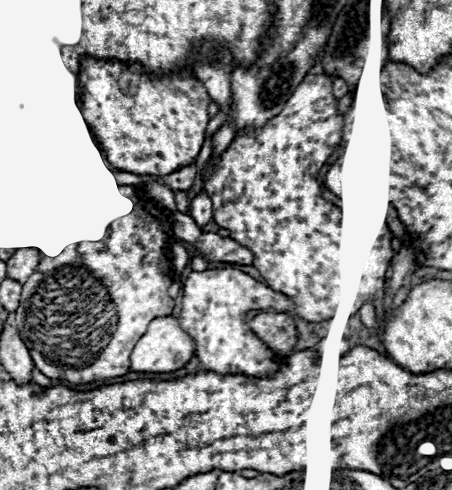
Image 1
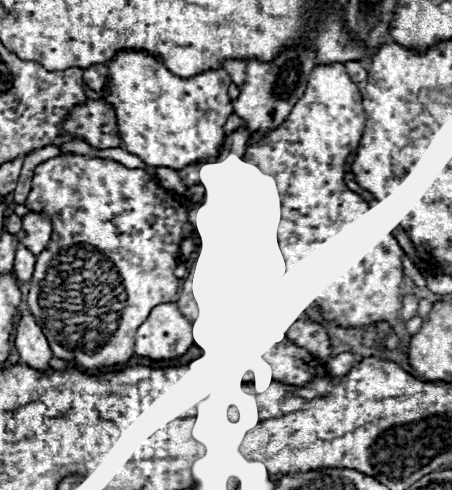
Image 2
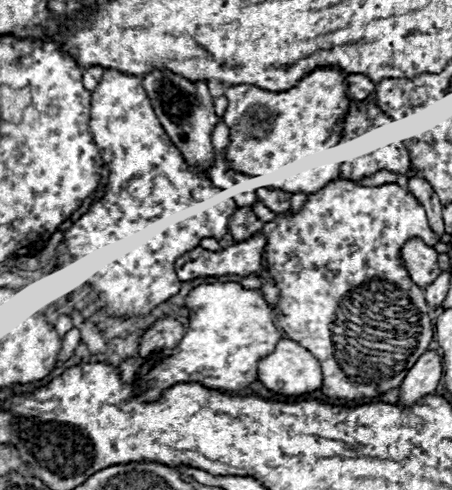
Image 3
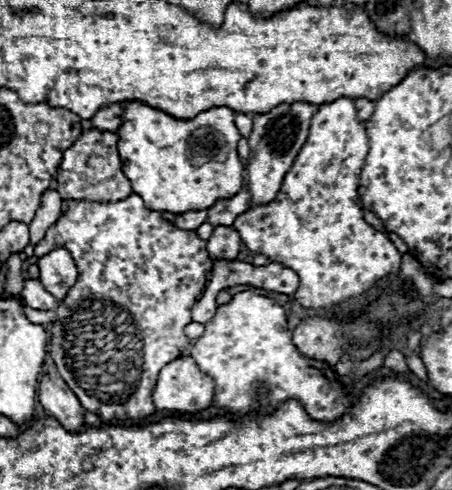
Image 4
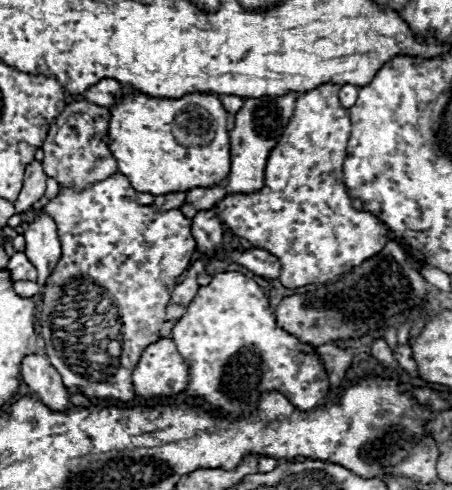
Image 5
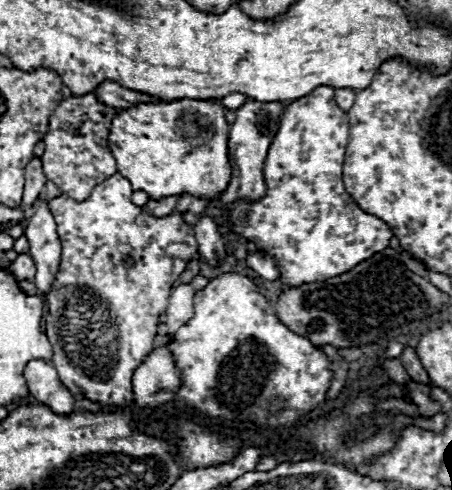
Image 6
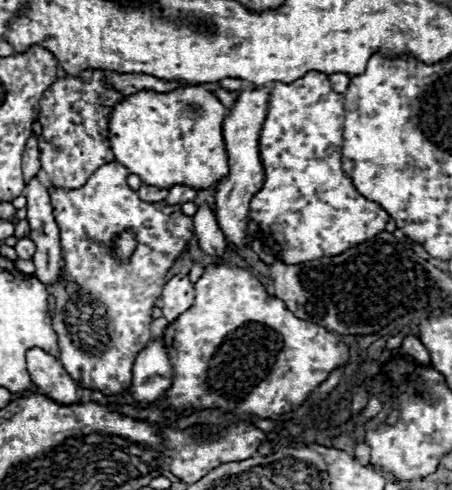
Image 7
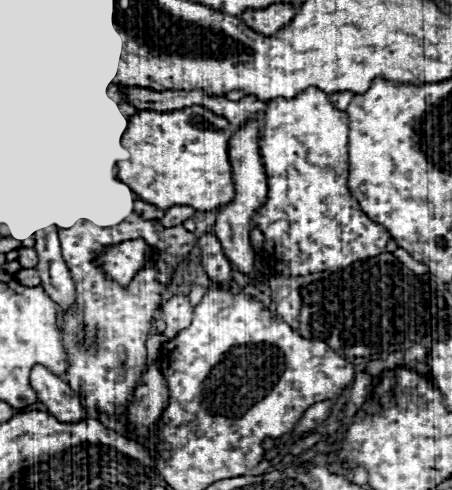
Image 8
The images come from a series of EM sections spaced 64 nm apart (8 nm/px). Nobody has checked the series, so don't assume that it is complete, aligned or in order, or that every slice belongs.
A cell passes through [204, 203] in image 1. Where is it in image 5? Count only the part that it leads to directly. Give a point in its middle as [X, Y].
[207, 225]

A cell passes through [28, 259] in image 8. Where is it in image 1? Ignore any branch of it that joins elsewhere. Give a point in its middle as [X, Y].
[9, 293]

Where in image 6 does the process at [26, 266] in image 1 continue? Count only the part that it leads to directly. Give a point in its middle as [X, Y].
[45, 244]

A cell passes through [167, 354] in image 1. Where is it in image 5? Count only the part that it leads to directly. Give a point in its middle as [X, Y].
[161, 373]

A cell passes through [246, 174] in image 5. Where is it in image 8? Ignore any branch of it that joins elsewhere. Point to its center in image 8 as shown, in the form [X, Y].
[232, 228]

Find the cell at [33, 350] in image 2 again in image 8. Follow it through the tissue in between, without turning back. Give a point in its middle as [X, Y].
[63, 404]

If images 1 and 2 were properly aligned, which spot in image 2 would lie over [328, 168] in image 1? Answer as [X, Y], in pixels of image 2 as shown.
[355, 158]

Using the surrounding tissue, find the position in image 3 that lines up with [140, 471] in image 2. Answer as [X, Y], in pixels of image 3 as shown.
[322, 486]

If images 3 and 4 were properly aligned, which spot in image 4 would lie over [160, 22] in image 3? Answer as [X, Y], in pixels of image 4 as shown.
[297, 50]

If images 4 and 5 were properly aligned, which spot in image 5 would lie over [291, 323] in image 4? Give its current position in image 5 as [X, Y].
[273, 304]

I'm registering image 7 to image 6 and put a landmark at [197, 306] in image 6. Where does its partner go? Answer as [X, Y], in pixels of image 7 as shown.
[195, 290]

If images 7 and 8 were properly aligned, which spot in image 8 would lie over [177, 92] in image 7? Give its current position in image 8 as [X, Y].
[181, 108]

